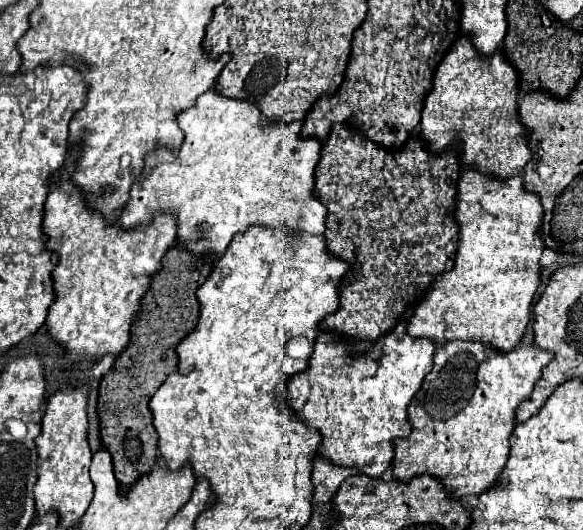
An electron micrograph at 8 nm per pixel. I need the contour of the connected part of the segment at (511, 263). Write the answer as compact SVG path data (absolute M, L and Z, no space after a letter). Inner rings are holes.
M474 165L462 169L458 181L456 197L456 223L460 225L460 241L454 259L454 269L442 273L434 279L434 285L426 289L426 297L414 309L408 323L408 333L412 337L428 337L436 345L452 339L482 341L492 343L500 351L514 349L530 323L530 307L540 285L540 255L544 251L542 235L538 233L542 225L542 203L536 193L524 189L524 177L514 175L508 179L498 179L494 175L480 173Z

